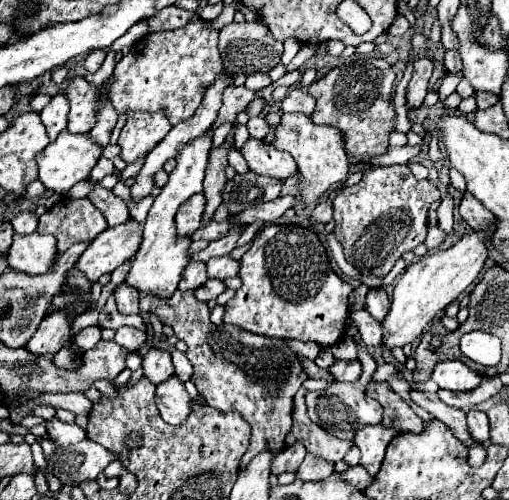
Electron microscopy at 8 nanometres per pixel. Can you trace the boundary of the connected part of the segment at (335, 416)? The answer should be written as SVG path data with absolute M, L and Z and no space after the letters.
M359 333L353 337L353 340L357 345L358 359L361 361L363 367L361 379L355 381L355 383L337 383L335 381L335 383L331 383L323 391L309 391L305 395L305 399L307 399L307 411L309 411L311 421L317 423L317 425L321 425L331 435L335 435L339 439L347 439L347 441L351 441L361 427L381 423L381 413L383 413L383 407L375 399L371 399L371 397L365 395L365 387L367 387L369 379L372 379L373 371L377 369L377 363L369 356Z

